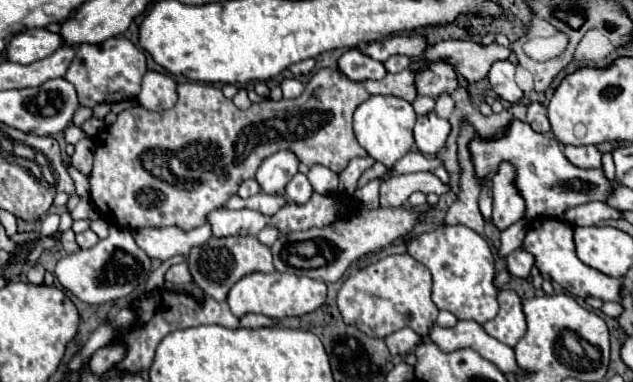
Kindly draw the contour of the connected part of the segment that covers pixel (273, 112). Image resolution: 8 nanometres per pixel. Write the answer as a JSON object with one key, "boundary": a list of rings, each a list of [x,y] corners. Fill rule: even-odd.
{"boundary":[[[440,41],[428,47],[420,57],[412,59],[412,63],[400,73],[388,73],[380,81],[352,81],[338,69],[320,69],[306,85],[306,107],[300,99],[264,99],[262,103],[254,103],[250,109],[238,109],[230,99],[222,95],[222,91],[208,83],[180,83],[178,85],[178,103],[164,111],[152,113],[144,107],[130,107],[122,111],[114,125],[106,127],[100,133],[100,145],[94,149],[94,169],[90,173],[90,199],[96,209],[102,213],[100,217],[116,227],[124,229],[140,229],[140,227],[178,227],[182,231],[190,231],[206,223],[206,215],[218,207],[224,207],[226,201],[236,195],[236,189],[244,179],[252,179],[260,163],[276,153],[276,151],[292,151],[300,163],[324,165],[336,173],[344,171],[348,161],[354,157],[364,157],[366,151],[358,145],[352,131],[352,115],[354,109],[370,99],[372,95],[394,95],[406,101],[414,101],[418,97],[414,77],[434,61],[452,65],[458,73],[462,73],[468,83],[482,81],[488,75],[488,69],[494,61],[508,59],[512,51],[508,47],[500,47],[496,43],[482,47],[474,41]],[[242,131],[242,147],[234,147],[240,139]]]}

